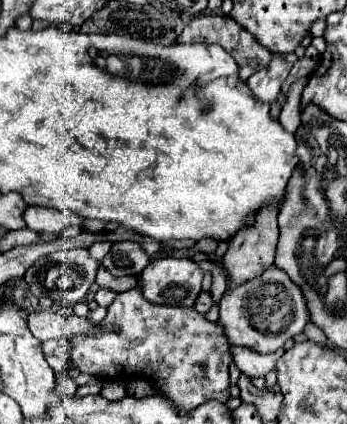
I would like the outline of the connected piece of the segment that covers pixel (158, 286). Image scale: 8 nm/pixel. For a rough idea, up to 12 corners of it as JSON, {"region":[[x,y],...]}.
{"region":[[155,259],[139,275],[149,303],[193,307],[203,271]]}

